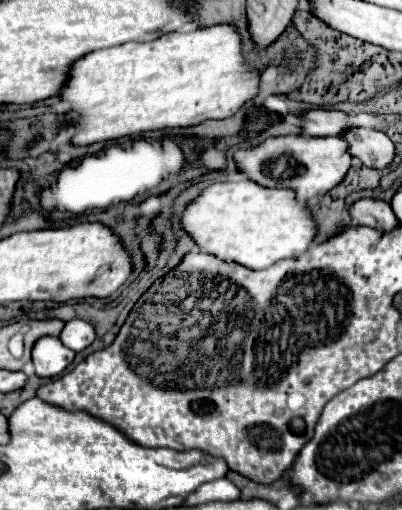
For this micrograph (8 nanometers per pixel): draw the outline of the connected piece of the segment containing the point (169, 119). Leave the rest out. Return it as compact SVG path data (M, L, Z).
M215 24L193 32L167 32L151 42L127 42L89 52L71 66L69 84L65 92L61 92L61 98L71 102L73 112L79 114L71 140L73 144L87 146L147 130L195 126L209 118L229 118L259 94L263 70L265 68L255 68L245 62L243 40L235 24Z

